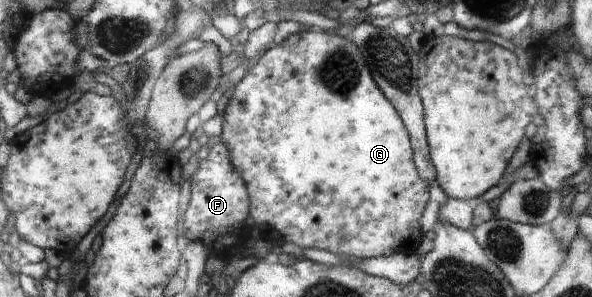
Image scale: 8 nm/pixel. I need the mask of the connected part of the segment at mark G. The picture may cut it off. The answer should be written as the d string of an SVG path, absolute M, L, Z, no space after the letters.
M309 27L307 31L298 31L282 44L266 50L253 68L233 87L232 98L224 111L220 135L222 142L230 149L230 157L235 168L246 181L250 195L251 218L255 220L257 226L263 227L264 230L270 228L277 230L287 242L297 244L301 249L318 248L347 258L359 259L403 252L411 236L415 236L415 232L423 232L423 216L427 216L427 208L431 208L431 184L417 170L411 139L399 113L385 98L373 79L373 74L369 74L363 52L353 41L337 34L327 34L321 29L314 32Z

